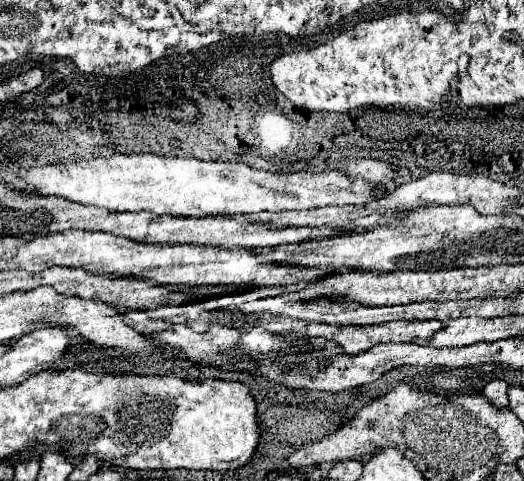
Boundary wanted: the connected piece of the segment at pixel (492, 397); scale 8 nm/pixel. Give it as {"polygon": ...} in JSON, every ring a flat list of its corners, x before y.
{"polygon":[[498,378,498,380,488,382,482,392,484,392,484,396,488,398,488,402,490,402,492,406,496,406,496,408,506,408,506,406,508,406,508,394,506,394,506,390,508,390,508,384]]}

